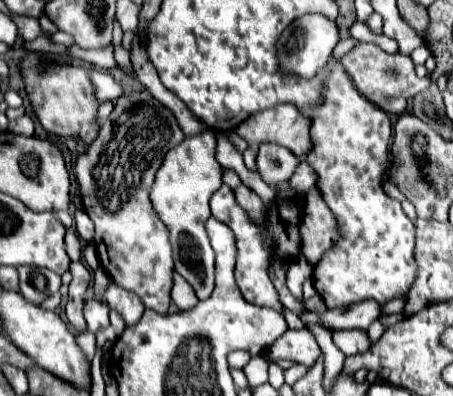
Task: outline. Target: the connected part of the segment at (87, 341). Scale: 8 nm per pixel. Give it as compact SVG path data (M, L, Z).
M83 331L83 333L79 333L79 335L77 335L77 343L79 343L81 351L87 355L87 361L91 363L91 359L95 357L96 352L95 335L93 335L93 333L89 333L89 331Z

